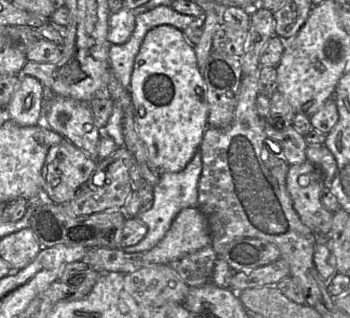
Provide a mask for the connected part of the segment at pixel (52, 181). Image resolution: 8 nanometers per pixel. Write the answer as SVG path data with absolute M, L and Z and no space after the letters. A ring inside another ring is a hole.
M64 138L49 149L45 158L42 169L44 197L57 204L72 200L97 165L98 161Z

